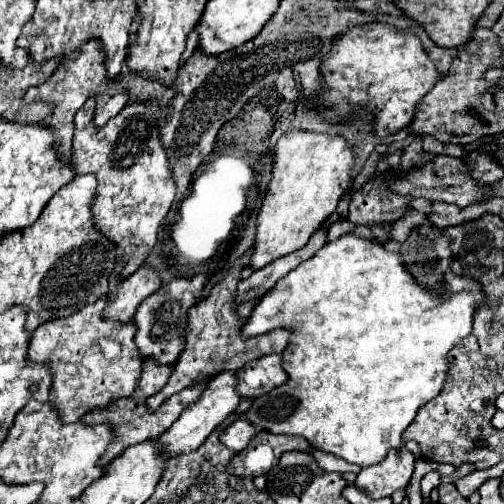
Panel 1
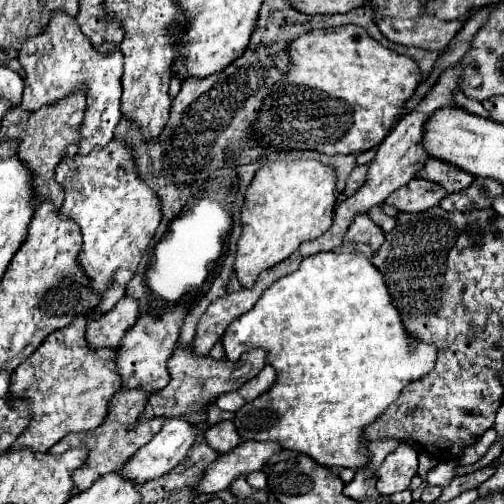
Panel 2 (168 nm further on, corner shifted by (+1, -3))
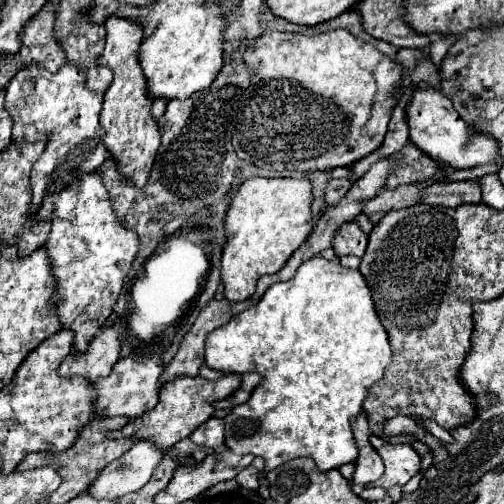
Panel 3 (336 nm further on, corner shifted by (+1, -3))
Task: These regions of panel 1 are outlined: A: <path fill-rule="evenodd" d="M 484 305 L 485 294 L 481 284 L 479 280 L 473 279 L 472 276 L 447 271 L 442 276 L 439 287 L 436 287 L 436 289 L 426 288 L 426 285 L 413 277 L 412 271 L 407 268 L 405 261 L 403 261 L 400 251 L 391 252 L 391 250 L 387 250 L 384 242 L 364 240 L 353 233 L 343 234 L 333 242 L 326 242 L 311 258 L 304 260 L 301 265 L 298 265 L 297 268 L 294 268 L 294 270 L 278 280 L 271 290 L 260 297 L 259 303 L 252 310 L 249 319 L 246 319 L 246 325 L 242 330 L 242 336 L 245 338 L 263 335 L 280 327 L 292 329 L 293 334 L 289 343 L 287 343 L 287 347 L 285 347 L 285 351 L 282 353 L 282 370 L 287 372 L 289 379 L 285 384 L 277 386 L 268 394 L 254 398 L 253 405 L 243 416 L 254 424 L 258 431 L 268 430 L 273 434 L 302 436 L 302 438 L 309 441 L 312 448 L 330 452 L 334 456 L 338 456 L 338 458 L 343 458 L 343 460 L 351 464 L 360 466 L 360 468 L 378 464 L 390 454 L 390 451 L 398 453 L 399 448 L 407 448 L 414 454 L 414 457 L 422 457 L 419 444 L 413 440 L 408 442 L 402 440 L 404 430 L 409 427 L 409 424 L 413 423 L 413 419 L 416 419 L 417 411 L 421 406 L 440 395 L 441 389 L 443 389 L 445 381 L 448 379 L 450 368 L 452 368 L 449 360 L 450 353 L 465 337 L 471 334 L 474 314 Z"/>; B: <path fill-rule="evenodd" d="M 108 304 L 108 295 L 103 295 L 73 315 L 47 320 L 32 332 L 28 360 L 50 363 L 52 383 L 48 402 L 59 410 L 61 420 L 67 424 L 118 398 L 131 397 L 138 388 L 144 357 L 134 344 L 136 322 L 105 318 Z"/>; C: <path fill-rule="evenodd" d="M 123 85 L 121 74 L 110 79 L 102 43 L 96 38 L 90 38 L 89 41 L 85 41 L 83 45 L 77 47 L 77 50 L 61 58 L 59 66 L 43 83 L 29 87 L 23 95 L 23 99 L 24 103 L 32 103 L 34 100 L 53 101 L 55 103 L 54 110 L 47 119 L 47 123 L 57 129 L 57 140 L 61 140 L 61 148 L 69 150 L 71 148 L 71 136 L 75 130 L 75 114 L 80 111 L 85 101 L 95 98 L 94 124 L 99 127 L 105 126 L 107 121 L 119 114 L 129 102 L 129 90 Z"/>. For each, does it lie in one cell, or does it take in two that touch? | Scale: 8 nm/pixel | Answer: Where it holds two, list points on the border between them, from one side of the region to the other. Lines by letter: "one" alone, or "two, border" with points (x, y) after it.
A: one
B: one
C: one

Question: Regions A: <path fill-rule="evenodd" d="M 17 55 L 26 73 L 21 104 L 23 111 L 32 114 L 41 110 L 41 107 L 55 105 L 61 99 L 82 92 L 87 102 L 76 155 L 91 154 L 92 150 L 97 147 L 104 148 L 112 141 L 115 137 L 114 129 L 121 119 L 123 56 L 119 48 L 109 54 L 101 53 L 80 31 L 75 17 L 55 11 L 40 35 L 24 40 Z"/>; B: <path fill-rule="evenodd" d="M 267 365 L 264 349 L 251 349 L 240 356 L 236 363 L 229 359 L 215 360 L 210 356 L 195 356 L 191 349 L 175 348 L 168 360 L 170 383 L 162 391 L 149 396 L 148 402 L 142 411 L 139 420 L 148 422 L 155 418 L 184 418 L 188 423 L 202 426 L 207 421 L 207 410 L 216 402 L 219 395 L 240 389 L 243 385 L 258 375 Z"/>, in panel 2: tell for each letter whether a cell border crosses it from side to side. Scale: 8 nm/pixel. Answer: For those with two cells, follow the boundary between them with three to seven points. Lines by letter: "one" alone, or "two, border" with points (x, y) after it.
A: one
B: one

